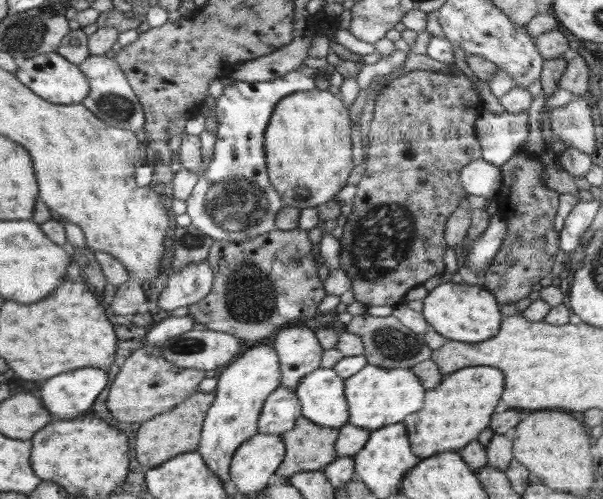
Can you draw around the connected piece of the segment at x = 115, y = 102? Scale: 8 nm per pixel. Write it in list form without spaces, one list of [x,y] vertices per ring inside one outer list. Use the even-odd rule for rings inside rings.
[[[88,56],[80,67],[84,67],[84,75],[92,79],[92,95],[87,95],[82,103],[90,111],[94,112],[101,120],[106,121],[111,127],[123,128],[127,131],[142,130],[145,123],[145,113],[138,96],[128,83],[122,68],[116,63],[114,58],[107,56]]]

